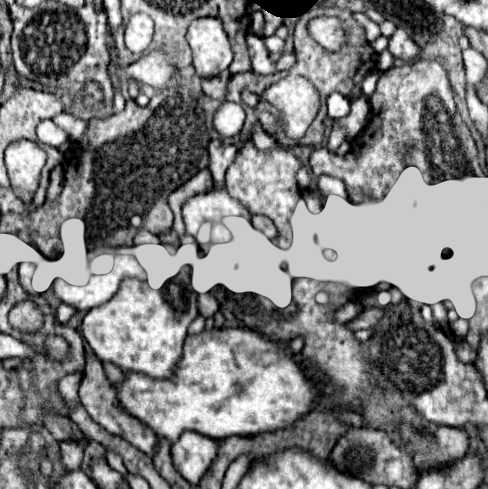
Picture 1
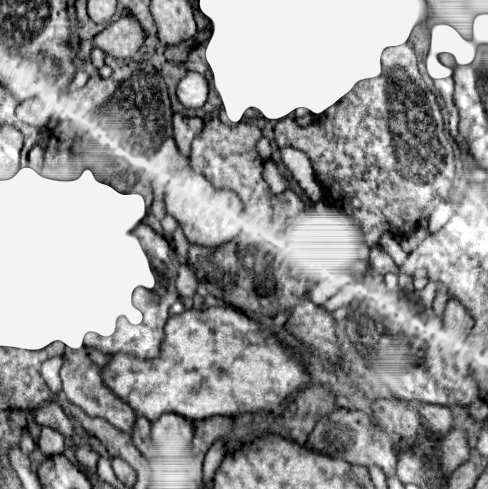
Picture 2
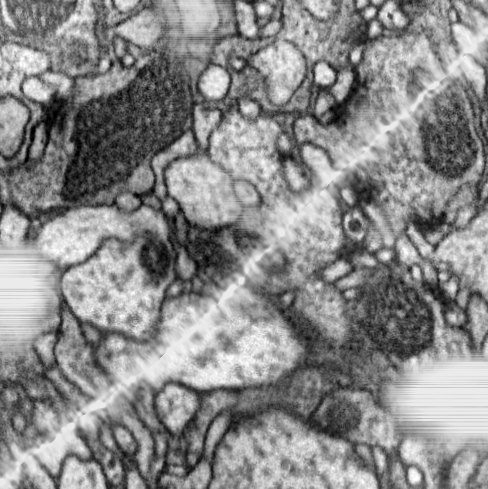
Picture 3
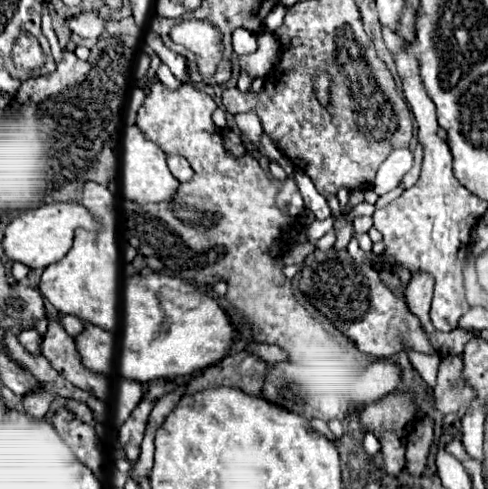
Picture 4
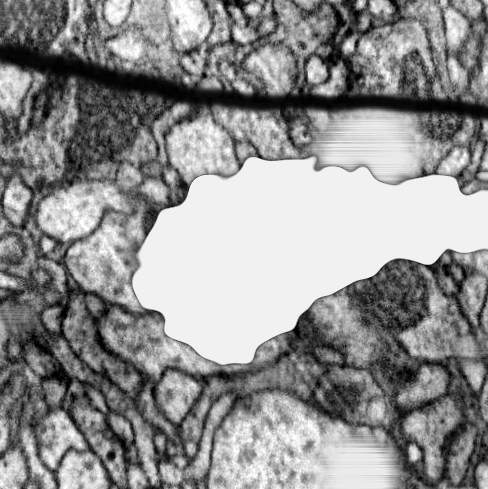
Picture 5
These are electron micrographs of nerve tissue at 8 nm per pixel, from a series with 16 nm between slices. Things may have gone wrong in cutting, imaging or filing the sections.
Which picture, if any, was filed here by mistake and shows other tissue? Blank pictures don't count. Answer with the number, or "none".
none

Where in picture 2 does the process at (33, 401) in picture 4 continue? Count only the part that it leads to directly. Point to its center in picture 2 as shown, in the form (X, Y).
(52, 444)

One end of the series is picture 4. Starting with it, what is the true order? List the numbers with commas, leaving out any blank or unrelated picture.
4, 5, 1, 3, 2

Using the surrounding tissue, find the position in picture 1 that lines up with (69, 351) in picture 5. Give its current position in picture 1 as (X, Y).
(86, 414)

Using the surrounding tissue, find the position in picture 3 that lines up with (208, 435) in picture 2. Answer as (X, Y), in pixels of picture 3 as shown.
(212, 408)

